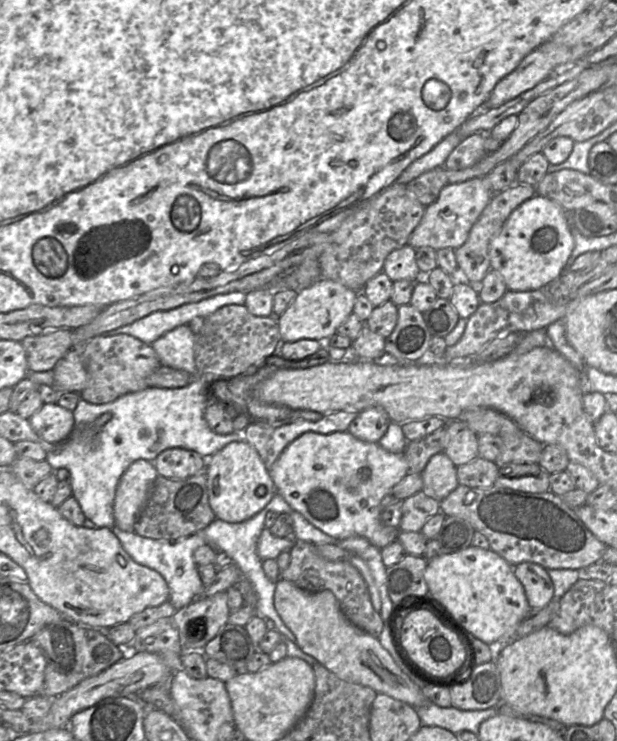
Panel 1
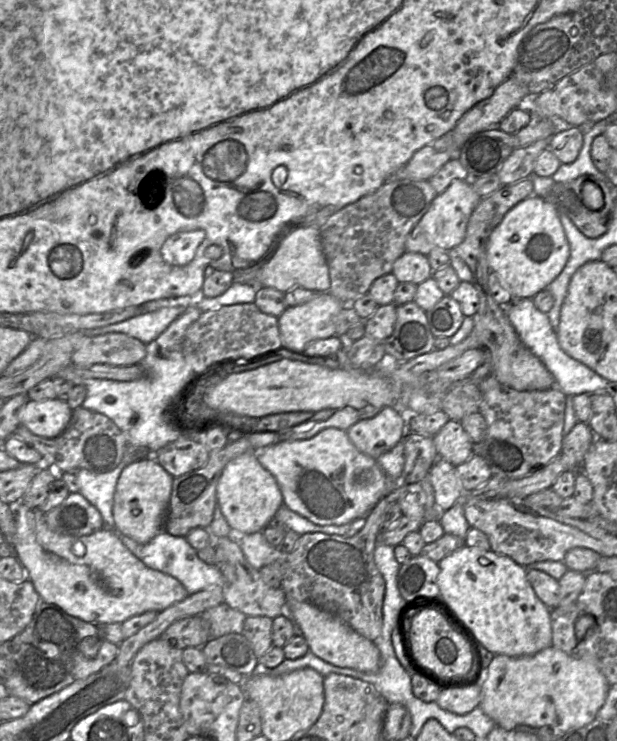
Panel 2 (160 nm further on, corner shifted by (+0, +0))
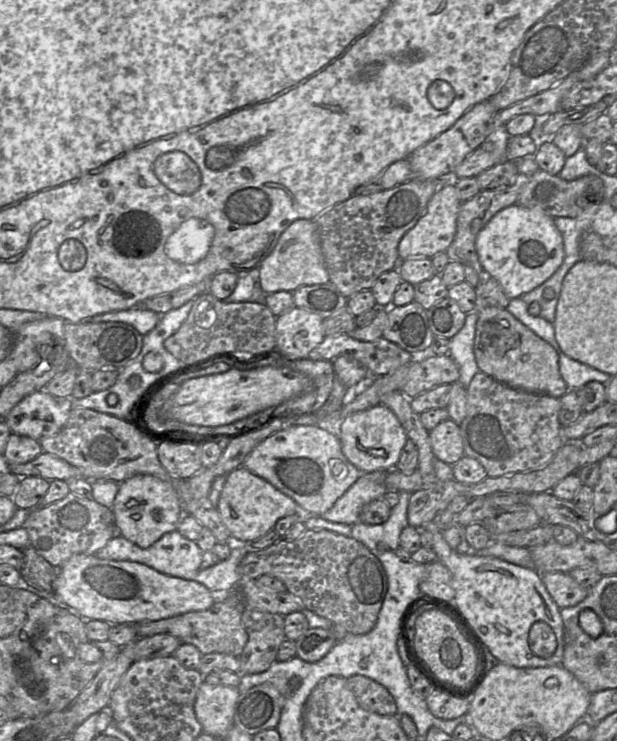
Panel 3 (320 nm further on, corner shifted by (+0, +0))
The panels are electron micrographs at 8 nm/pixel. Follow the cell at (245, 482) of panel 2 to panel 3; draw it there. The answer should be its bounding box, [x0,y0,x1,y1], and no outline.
[217,466,300,545]

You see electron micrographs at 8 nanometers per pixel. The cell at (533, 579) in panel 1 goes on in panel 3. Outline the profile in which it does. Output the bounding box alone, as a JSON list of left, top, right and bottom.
[542,572,588,607]

